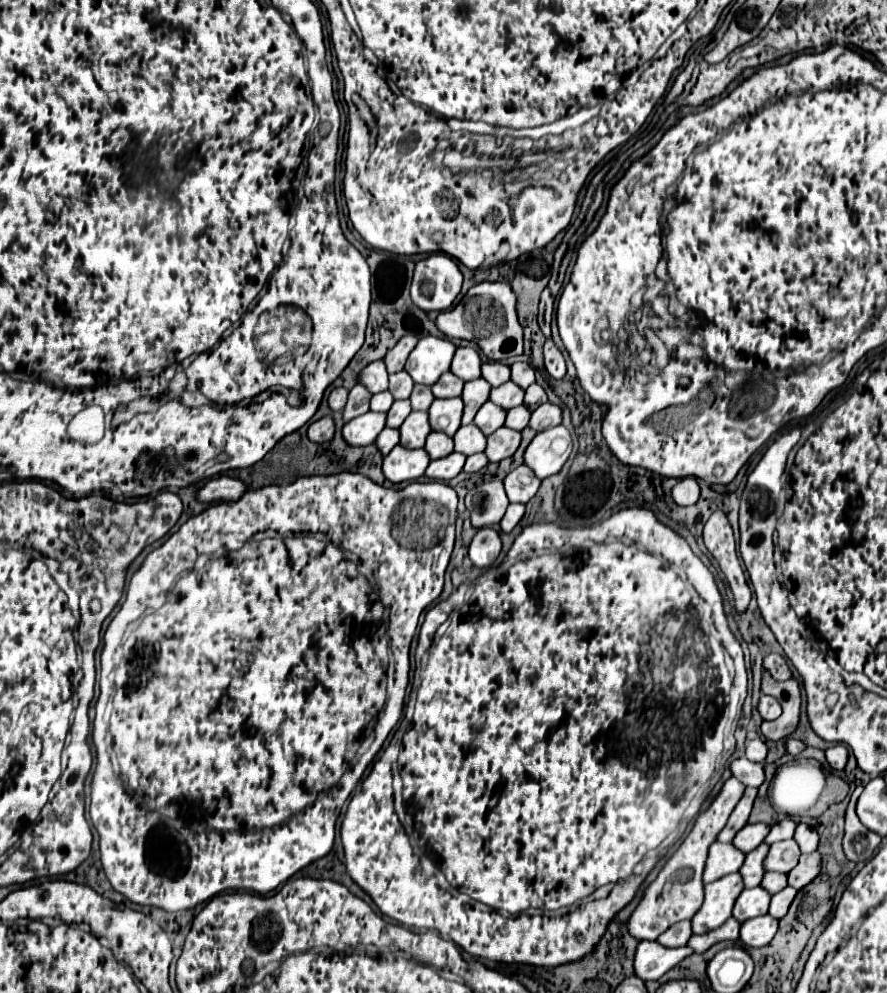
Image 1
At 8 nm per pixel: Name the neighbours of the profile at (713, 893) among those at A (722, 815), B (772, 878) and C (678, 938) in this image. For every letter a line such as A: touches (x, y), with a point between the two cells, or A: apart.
A: touches (702, 904)
B: apart
C: touches (691, 926)

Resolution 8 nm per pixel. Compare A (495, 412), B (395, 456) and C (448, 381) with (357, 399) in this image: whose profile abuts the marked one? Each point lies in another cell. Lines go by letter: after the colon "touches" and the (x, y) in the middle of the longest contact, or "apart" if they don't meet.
A: apart
B: apart
C: apart

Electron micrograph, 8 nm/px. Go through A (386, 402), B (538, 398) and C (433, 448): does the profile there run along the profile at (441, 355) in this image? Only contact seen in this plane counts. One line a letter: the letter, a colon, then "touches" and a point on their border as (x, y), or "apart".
A: apart
B: apart
C: apart

